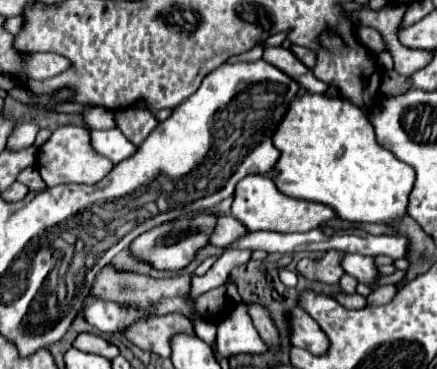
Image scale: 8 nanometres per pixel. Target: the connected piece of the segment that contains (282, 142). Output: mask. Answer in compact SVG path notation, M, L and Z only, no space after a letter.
M311 93L295 97L289 107L291 109L285 113L277 125L277 131L273 133L273 145L281 153L273 167L277 171L273 181L283 195L329 205L341 219L357 223L391 223L407 213L415 171L407 167L407 163L395 159L395 155L391 155L387 149L377 145L373 125L361 107L353 107L353 103L341 97Z

